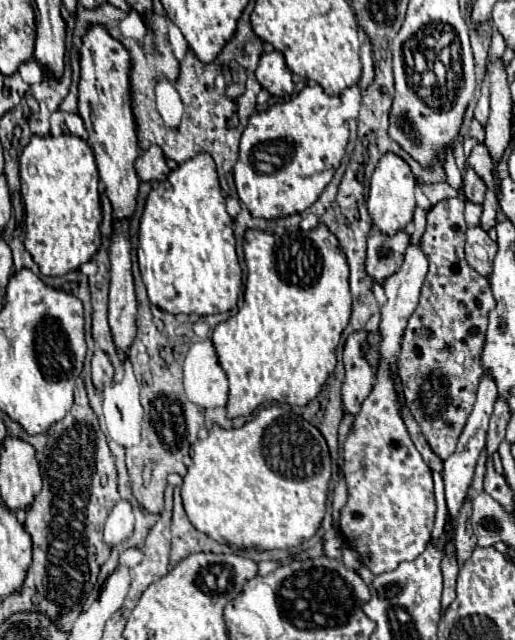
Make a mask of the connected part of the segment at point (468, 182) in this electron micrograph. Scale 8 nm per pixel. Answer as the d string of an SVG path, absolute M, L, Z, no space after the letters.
M469 166L465 170L465 198L471 200L471 202L483 202L485 198L485 192L487 192L487 186L485 182L477 176L477 172Z

